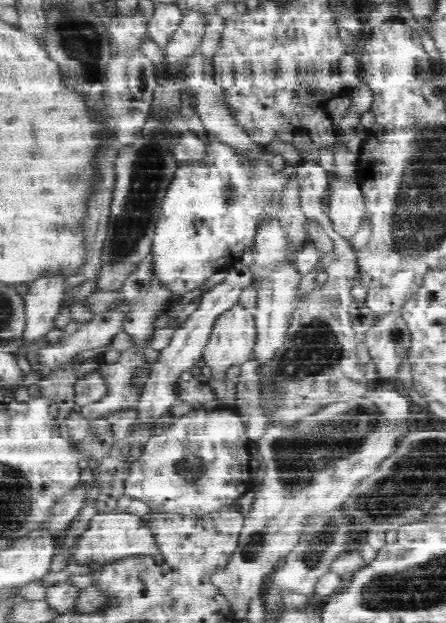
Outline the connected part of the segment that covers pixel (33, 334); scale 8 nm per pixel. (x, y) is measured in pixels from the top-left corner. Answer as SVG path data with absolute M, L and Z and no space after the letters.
M37 279L30 282L28 291L23 295L25 305L25 326L19 339L24 345L38 345L46 335L56 328L61 300L66 291L64 279Z

